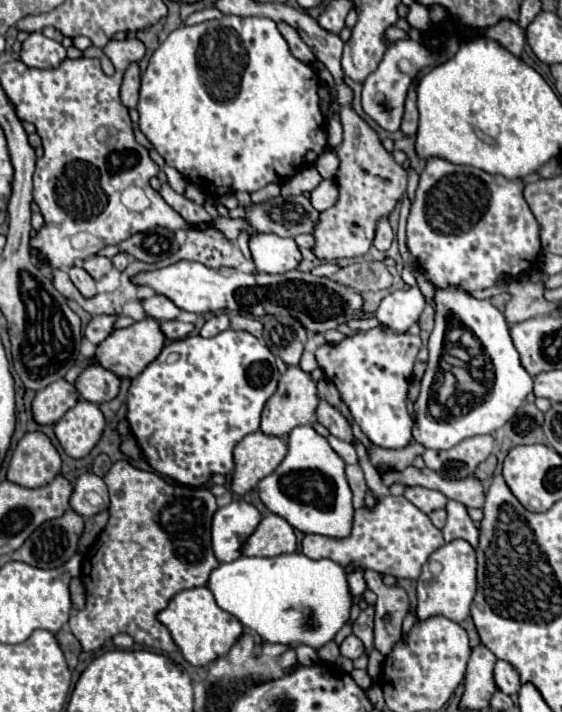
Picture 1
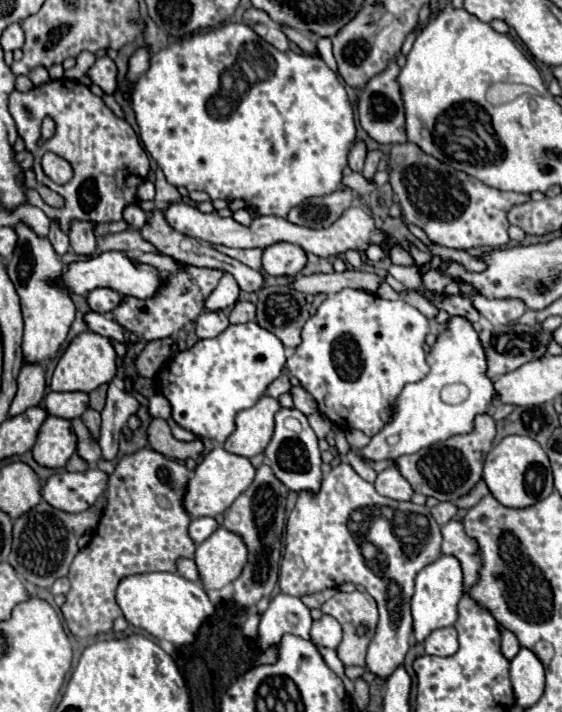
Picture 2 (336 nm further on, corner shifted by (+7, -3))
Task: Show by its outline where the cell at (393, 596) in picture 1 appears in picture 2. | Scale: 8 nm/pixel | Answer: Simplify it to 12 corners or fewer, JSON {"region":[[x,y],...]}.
{"region":[[336,592],[322,608],[344,630],[344,666],[364,666],[378,610],[366,592]]}

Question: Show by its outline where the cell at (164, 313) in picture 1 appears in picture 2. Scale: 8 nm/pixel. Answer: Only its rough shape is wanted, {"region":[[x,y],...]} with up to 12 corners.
{"region":[[96,288],[86,296],[90,310],[106,314],[120,304],[120,294]]}

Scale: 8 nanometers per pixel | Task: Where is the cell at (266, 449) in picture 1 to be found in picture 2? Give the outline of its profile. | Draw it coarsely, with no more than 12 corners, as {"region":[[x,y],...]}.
{"region":[[222,446],[196,464],[182,506],[190,518],[222,514],[256,470]]}

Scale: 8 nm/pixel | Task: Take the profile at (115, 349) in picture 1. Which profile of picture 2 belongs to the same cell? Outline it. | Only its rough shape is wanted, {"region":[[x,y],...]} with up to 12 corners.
{"region":[[78,334],[50,380],[54,392],[92,392],[116,374],[116,352]]}

